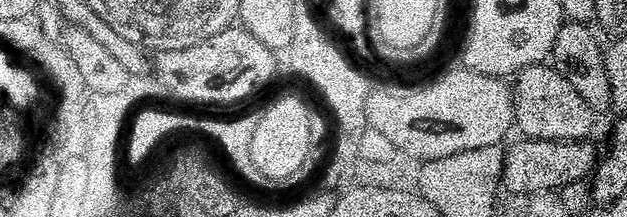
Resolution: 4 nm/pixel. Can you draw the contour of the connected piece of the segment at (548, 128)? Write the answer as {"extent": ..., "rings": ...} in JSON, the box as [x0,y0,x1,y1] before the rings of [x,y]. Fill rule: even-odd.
{"extent":[513,63,595,142],"rings":[[[548,63],[536,64],[519,73],[513,88],[513,105],[517,108],[516,127],[519,132],[521,128],[522,137],[530,140],[567,142],[587,140],[594,135],[595,113],[591,106],[587,106],[575,86],[571,86],[571,82],[567,82],[567,78]]]}

